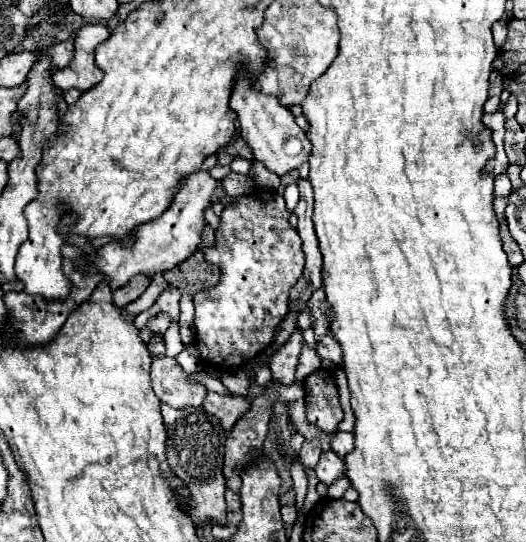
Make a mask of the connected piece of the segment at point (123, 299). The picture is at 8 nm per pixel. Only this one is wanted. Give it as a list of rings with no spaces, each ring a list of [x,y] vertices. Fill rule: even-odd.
[[[135,276],[129,284],[125,284],[123,288],[119,288],[119,290],[113,294],[113,304],[115,304],[117,308],[127,306],[129,302],[137,300],[137,298],[145,292],[147,286],[149,286],[149,280],[147,280],[145,276]]]

